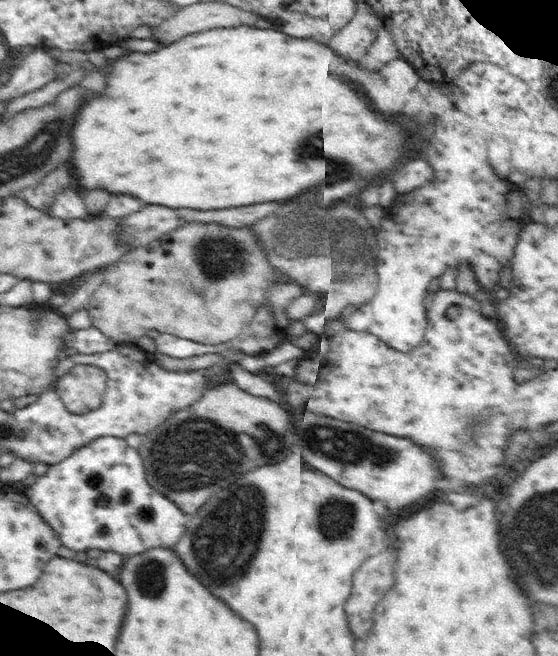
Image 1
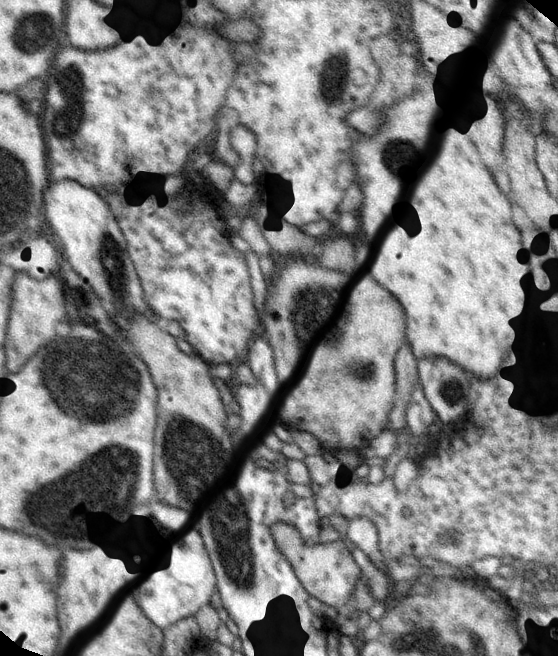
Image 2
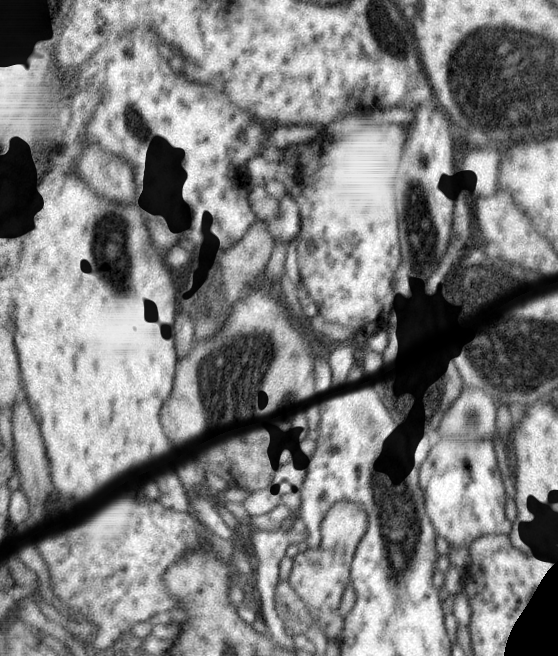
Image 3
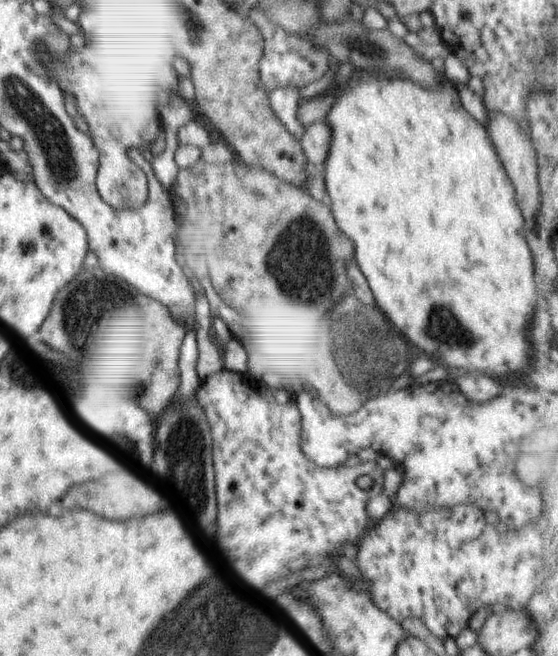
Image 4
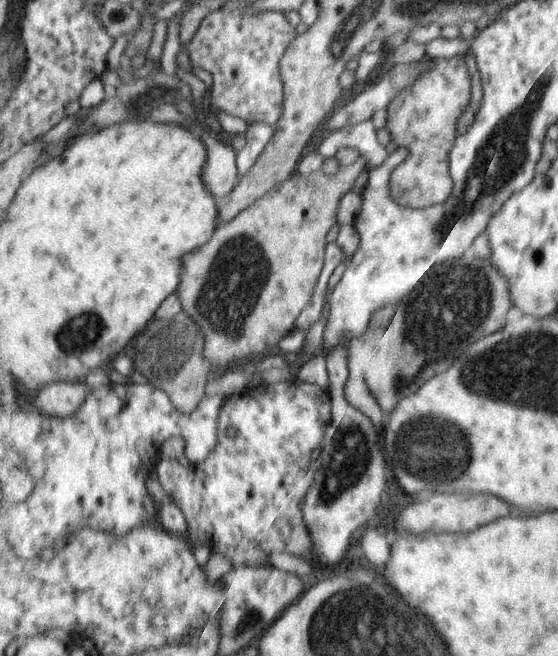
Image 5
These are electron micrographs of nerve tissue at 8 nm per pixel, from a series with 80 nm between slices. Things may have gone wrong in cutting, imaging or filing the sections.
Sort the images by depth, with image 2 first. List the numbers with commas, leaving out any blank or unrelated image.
2, 3, 5, 4, 1

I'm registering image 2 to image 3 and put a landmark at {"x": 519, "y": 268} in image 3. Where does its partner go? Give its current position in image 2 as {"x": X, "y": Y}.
{"x": 47, "y": 354}

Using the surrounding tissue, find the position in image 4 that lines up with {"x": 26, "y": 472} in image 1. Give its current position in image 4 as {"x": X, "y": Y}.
{"x": 22, "y": 164}

